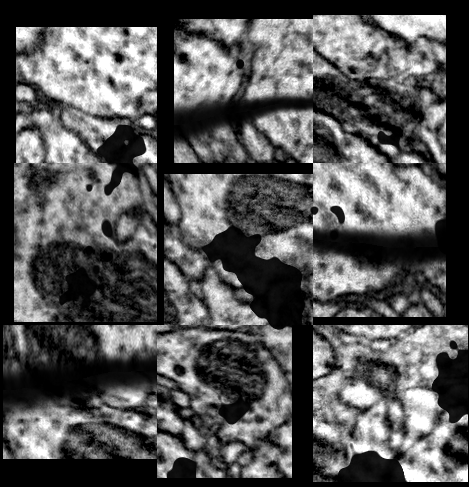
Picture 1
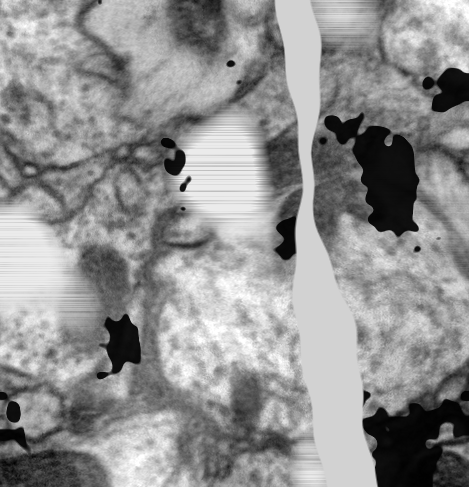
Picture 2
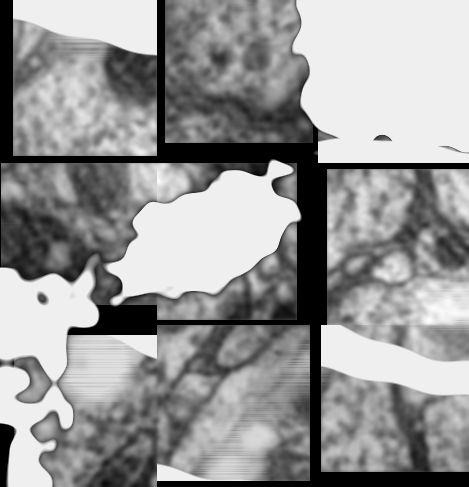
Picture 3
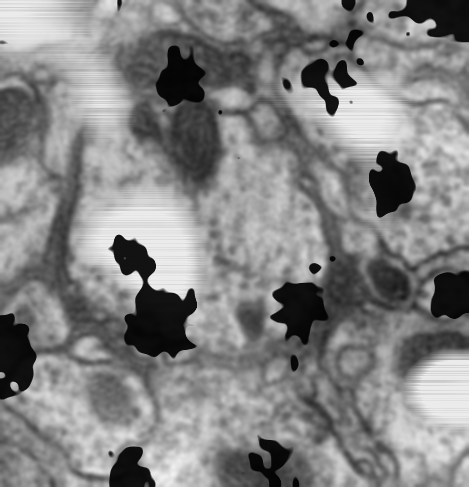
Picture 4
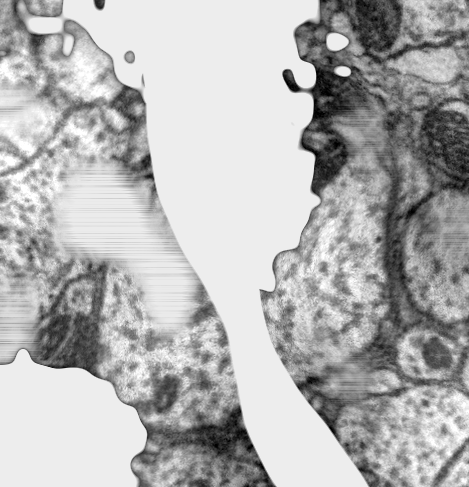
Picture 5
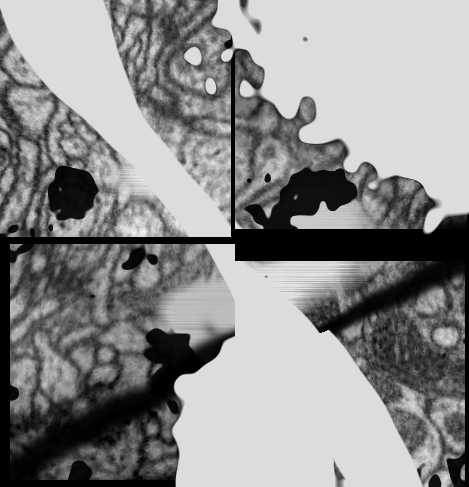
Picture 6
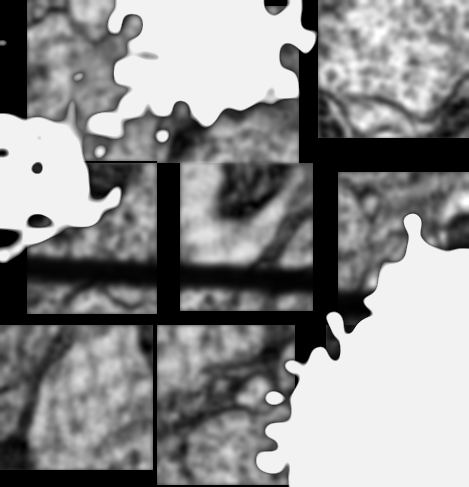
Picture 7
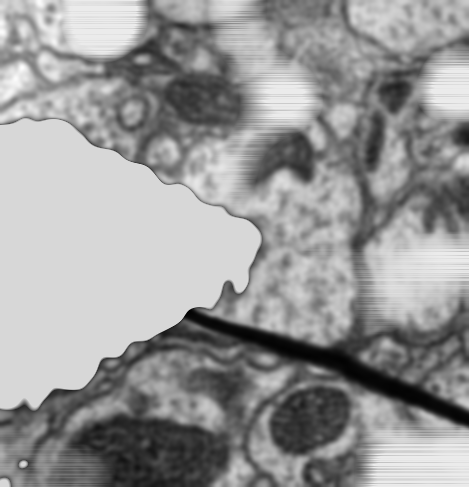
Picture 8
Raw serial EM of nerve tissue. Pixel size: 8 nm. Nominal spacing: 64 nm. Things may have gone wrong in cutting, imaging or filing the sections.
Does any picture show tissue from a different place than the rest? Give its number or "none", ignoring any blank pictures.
6

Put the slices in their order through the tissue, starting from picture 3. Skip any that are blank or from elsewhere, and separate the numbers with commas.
3, 7, 5, 4, 2, 1, 8

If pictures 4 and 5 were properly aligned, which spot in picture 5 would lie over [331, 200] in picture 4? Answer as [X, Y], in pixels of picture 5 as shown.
[95, 263]

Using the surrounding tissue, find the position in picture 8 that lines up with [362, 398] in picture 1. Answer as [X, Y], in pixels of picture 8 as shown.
[406, 123]

